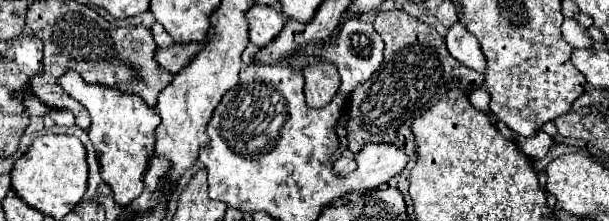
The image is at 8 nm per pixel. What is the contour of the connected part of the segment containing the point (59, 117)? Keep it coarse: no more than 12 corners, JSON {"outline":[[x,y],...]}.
{"outline":[[49,111],[55,125],[75,125],[69,111]]}

